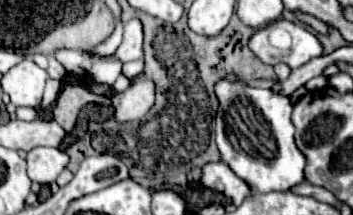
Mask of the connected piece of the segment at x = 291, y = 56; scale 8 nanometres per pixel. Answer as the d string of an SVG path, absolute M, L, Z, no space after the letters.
M285 19L257 29L249 39L249 47L263 63L287 63L291 69L323 55L323 45L311 31Z

